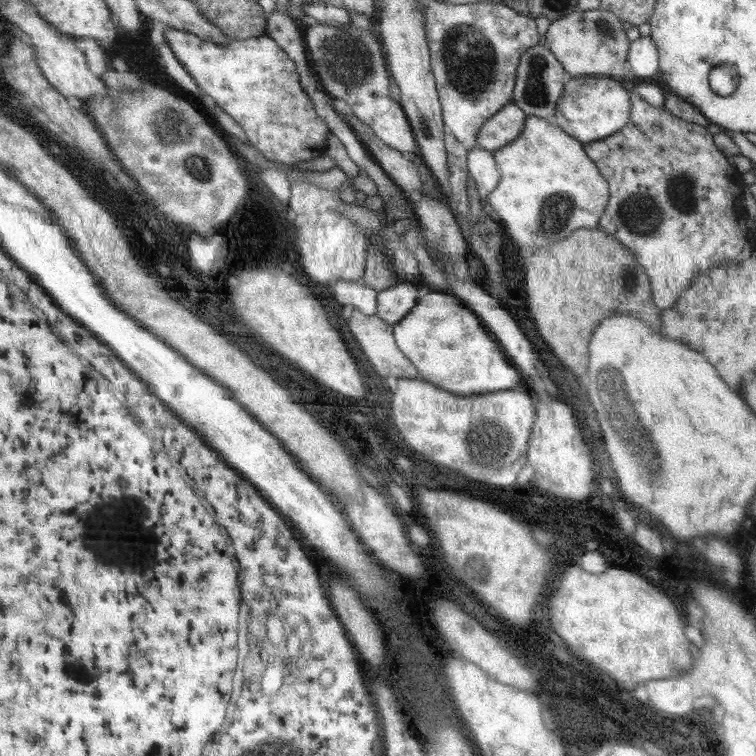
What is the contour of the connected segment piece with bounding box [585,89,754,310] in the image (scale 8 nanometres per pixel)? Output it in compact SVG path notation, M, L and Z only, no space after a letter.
M634 89L631 92L631 104L631 124L607 139L588 142L585 147L587 155L592 160L596 160L596 164L600 164L599 171L604 172L604 176L608 176L608 184L612 184L612 200L608 199L608 212L603 212L599 226L635 253L639 263L643 265L650 277L651 292L654 294L655 304L663 310L674 306L674 302L678 300L682 290L690 286L690 280L694 279L696 275L706 272L712 267L719 267L728 262L745 262L746 259L750 258L752 248L754 248L752 246L753 234L750 234L750 230L746 227L746 220L744 220L746 212L744 212L744 204L742 204L742 191L746 186L744 186L744 182L743 186L738 186L742 180L742 173L728 164L726 156L714 146L712 134L707 131L706 127L691 124L672 116L672 113L668 112L663 105L662 107L653 107L636 95Z

